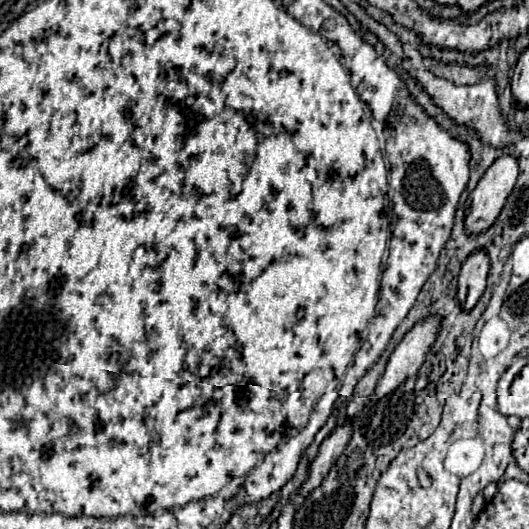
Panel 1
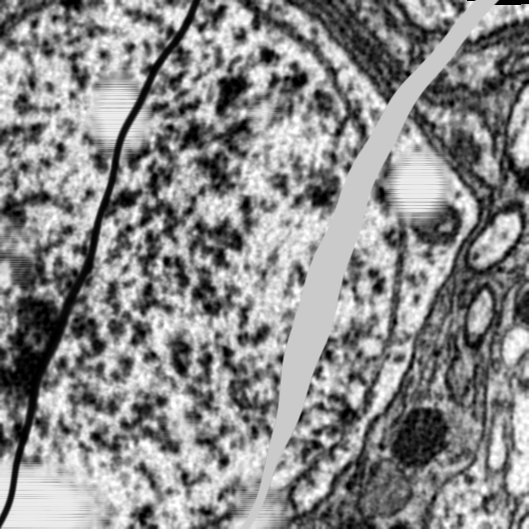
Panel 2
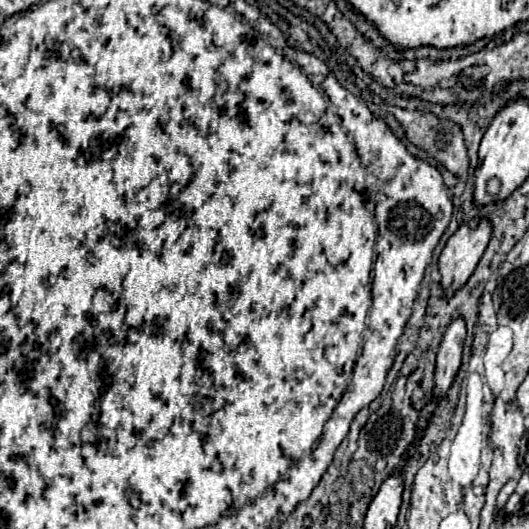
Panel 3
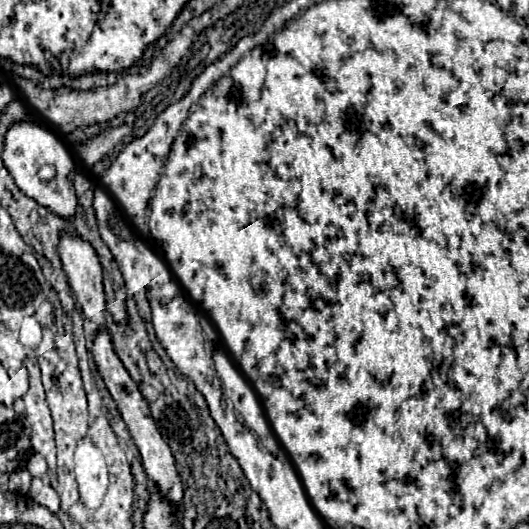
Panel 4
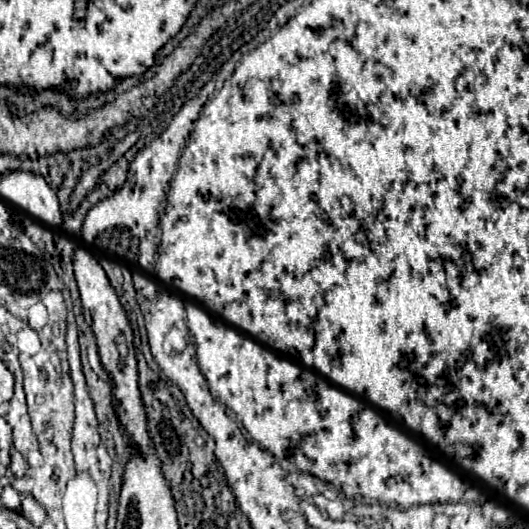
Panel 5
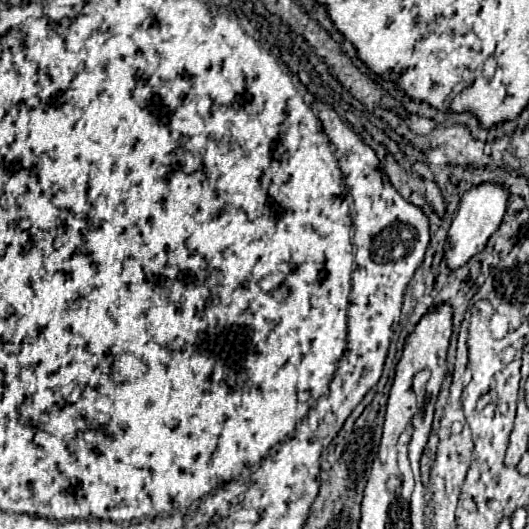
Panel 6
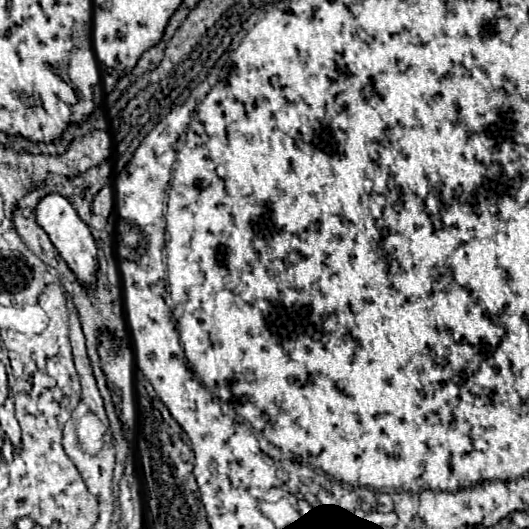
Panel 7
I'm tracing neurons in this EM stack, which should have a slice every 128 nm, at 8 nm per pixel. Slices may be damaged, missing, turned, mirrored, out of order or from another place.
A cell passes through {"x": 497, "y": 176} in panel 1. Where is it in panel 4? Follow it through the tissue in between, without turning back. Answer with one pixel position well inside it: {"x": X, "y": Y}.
{"x": 83, "y": 269}

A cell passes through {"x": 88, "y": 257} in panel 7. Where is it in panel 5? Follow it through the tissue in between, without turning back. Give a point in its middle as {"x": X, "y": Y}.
{"x": 24, "y": 198}

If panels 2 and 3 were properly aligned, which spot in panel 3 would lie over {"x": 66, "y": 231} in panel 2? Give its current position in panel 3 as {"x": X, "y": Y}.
{"x": 53, "y": 232}

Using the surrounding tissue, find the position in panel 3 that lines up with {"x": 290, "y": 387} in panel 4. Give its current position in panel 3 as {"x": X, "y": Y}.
{"x": 244, "y": 395}

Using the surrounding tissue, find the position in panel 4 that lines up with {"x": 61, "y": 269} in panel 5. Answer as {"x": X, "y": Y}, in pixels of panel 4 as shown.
{"x": 57, "y": 279}

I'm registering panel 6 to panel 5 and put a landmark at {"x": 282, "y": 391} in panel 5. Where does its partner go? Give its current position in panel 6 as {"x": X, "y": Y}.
{"x": 254, "y": 403}

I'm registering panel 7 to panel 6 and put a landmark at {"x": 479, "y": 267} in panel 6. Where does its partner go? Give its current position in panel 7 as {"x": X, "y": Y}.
{"x": 55, "y": 257}

